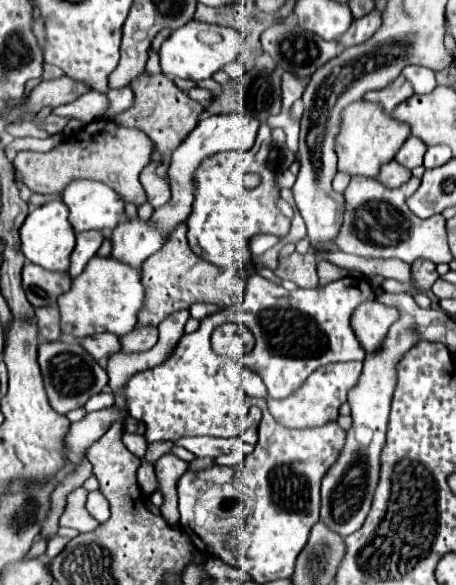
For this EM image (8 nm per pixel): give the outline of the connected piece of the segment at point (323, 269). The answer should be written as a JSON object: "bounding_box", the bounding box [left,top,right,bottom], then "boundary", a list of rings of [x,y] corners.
{"bounding_box":[317,260,349,288],"boundary":[[[321,260],[317,264],[317,272],[319,272],[319,284],[317,284],[317,288],[327,286],[329,282],[335,282],[335,280],[339,280],[339,278],[343,278],[343,276],[349,274],[345,268],[339,268],[339,266],[335,266],[335,264],[327,262],[327,260]]]}

